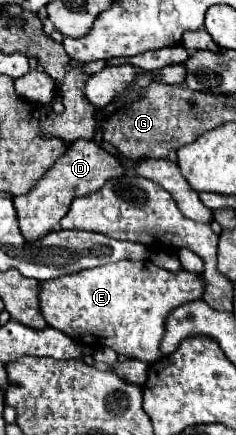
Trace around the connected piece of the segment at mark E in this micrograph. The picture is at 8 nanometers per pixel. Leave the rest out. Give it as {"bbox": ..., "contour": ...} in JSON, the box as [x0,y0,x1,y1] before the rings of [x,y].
{"bbox":[39,260,203,364],"contour":[[[123,260],[41,282],[39,306],[45,322],[75,342],[93,348],[107,346],[117,354],[153,364],[161,358],[159,342],[165,332],[167,314],[185,302],[199,300],[203,288],[203,274],[187,270],[169,272],[149,260]]]}

